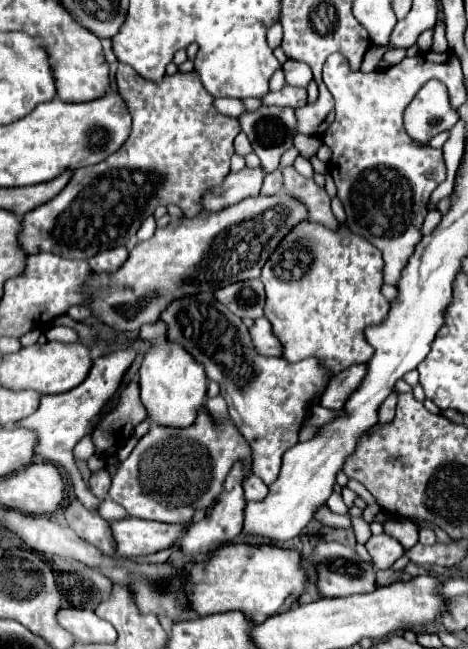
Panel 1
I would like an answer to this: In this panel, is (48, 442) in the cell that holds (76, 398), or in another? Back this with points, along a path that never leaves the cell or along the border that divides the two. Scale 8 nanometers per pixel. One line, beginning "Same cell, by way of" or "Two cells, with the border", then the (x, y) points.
Same cell, by way of (52, 437)

